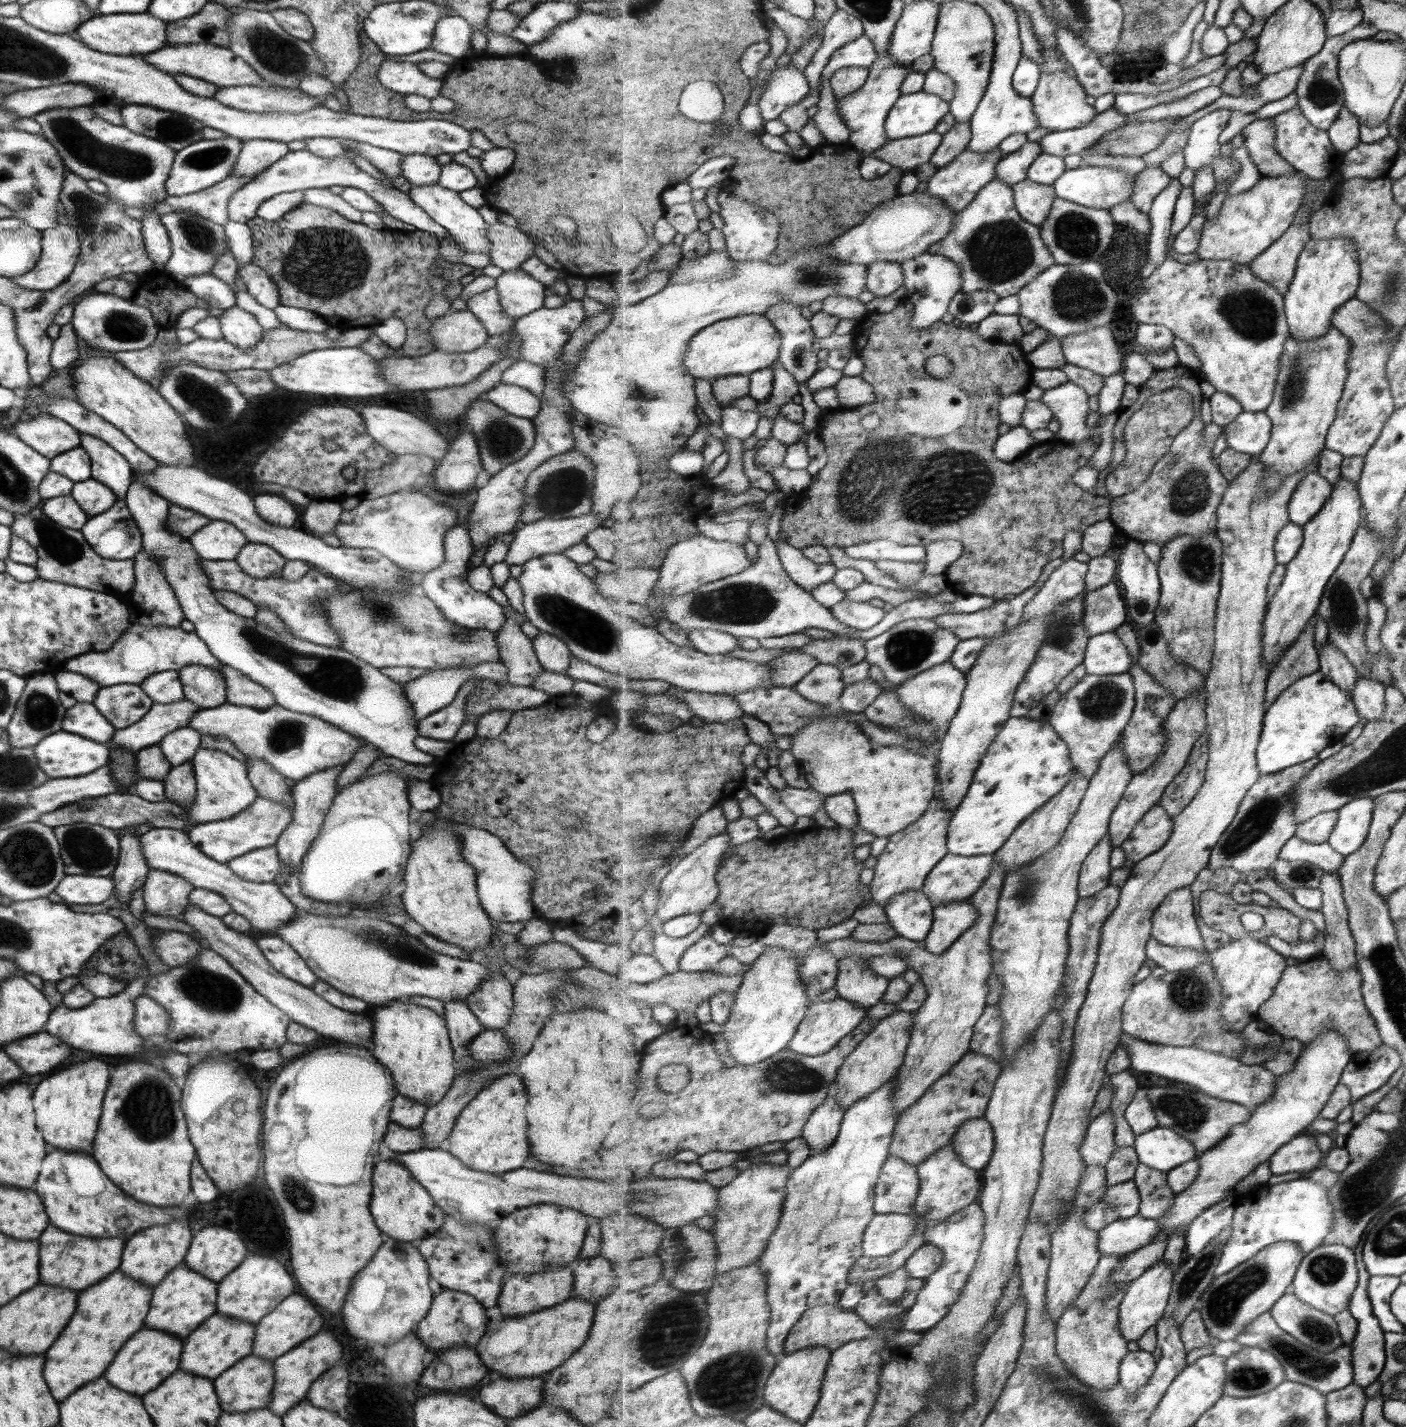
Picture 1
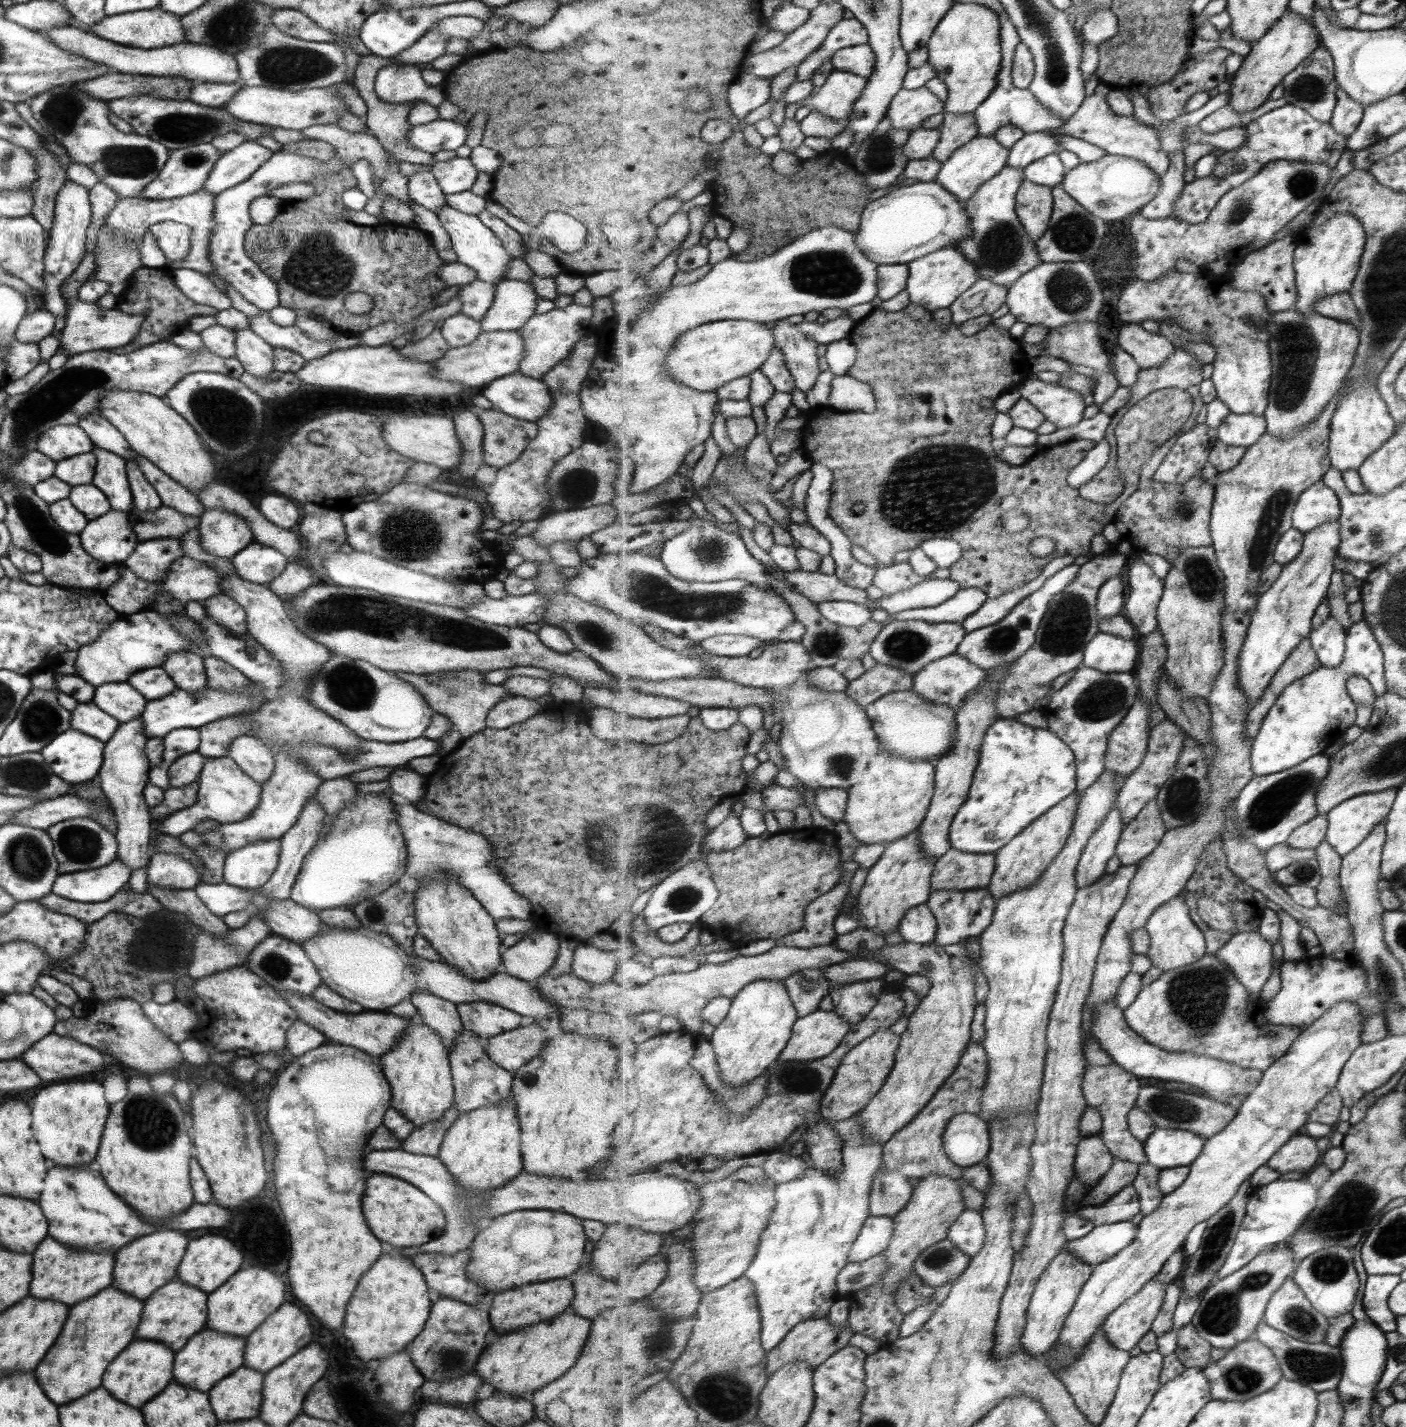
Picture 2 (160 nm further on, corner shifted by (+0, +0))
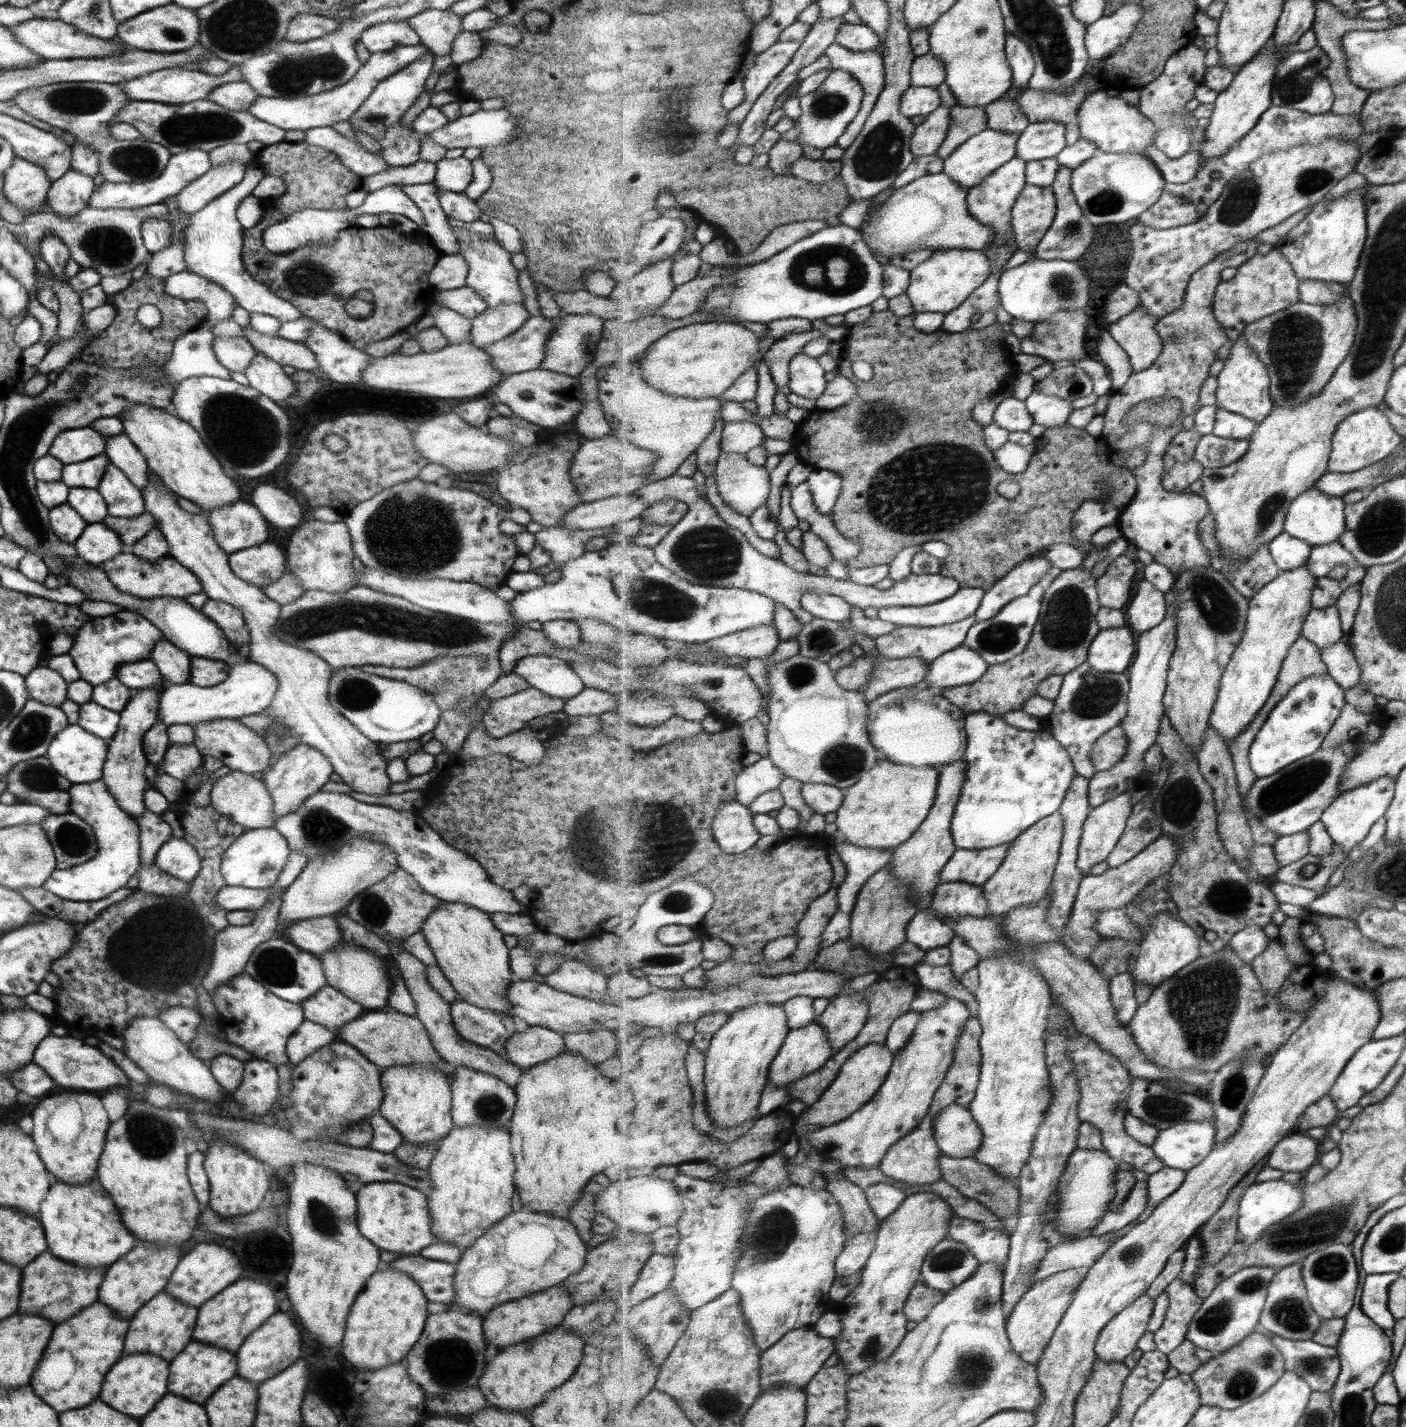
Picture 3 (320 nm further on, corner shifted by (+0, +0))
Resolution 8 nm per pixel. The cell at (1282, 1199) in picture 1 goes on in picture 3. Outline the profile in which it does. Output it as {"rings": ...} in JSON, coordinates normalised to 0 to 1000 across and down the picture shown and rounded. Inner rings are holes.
{"rings":[[[911,826],[890,830],[884,836],[882,842],[881,861],[883,870],[888,871],[888,873],[890,873],[890,871],[898,868],[898,865],[903,859],[908,858],[922,850],[927,845],[927,840],[926,830],[925,830],[913,828]]]}

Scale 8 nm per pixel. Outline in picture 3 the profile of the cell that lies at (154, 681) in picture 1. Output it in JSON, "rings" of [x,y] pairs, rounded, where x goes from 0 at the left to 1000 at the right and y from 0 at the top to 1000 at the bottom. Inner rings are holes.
{"rings":[[[102,462],[97,464],[87,465],[83,470],[83,476],[91,483],[97,484],[107,481],[114,477],[115,474],[107,462]]]}

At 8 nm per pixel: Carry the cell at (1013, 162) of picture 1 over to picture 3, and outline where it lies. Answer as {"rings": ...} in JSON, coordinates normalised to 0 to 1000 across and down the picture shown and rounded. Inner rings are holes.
{"rings":[[[752,85],[735,86],[725,94],[723,110],[730,114],[750,111],[760,101],[758,87]]]}

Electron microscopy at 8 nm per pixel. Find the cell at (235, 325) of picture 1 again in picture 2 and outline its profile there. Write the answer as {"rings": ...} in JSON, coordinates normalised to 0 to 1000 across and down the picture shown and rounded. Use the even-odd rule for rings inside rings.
{"rings":[[[177,230],[167,233],[167,252],[176,262],[188,266],[195,260],[194,244],[191,243]]]}

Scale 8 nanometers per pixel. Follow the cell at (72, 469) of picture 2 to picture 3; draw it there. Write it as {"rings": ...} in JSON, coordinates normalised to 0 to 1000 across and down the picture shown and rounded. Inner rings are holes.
{"rings":[[[70,318],[59,324],[45,326],[43,338],[48,342],[69,342],[78,324],[74,318]]]}

